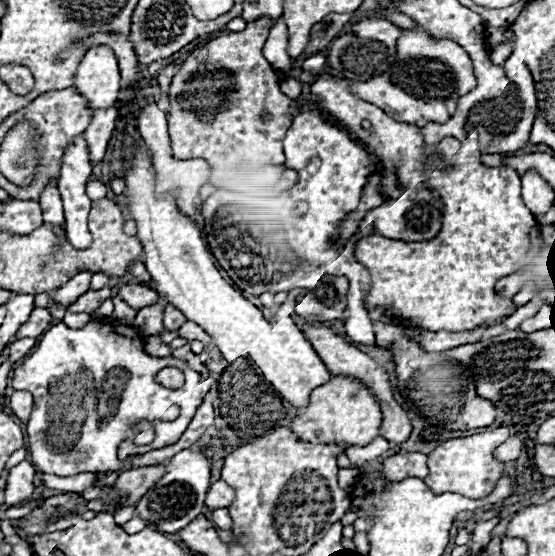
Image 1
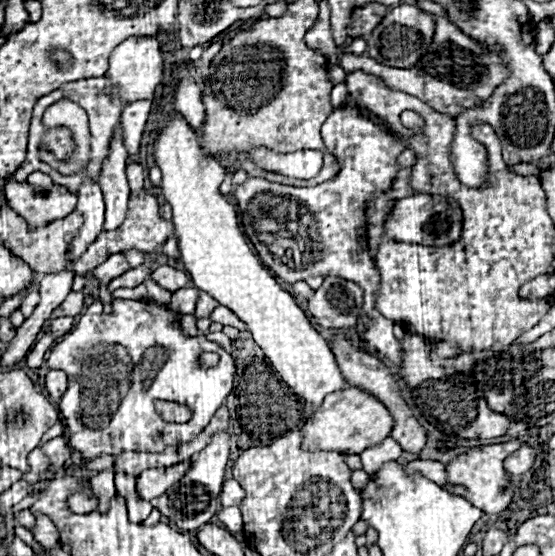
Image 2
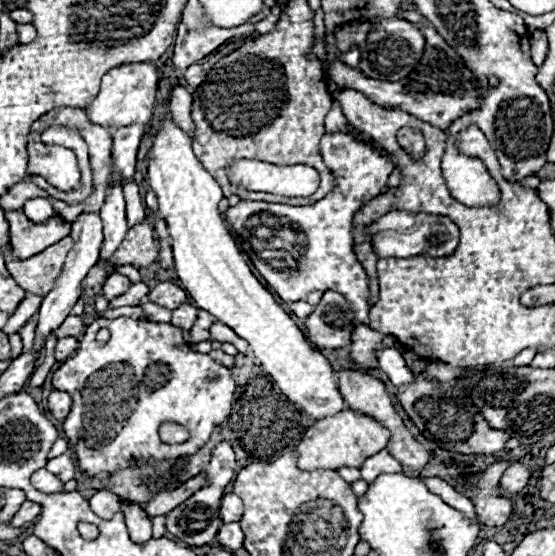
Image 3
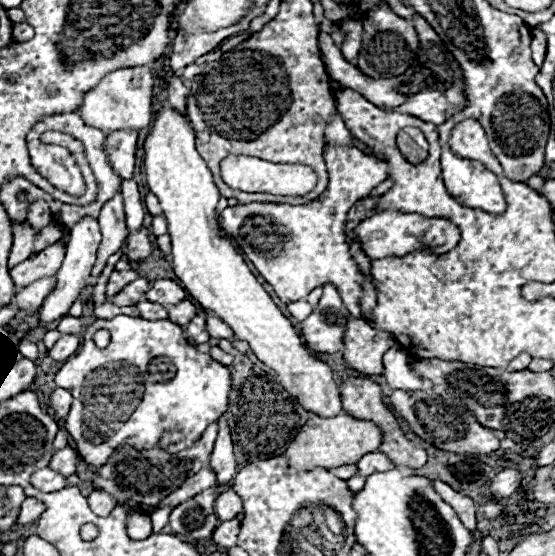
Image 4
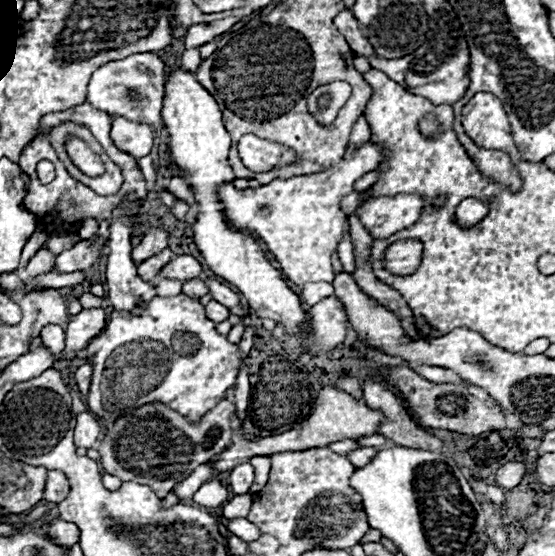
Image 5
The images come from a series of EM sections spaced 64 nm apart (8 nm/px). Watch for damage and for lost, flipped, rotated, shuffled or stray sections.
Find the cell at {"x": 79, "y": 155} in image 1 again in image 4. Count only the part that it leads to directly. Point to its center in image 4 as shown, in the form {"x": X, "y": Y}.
{"x": 112, "y": 220}

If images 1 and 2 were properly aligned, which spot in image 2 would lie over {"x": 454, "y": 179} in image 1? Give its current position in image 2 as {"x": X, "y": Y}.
{"x": 478, "y": 188}

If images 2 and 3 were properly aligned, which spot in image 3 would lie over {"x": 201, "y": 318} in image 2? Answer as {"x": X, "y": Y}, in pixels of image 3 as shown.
{"x": 202, "y": 338}

